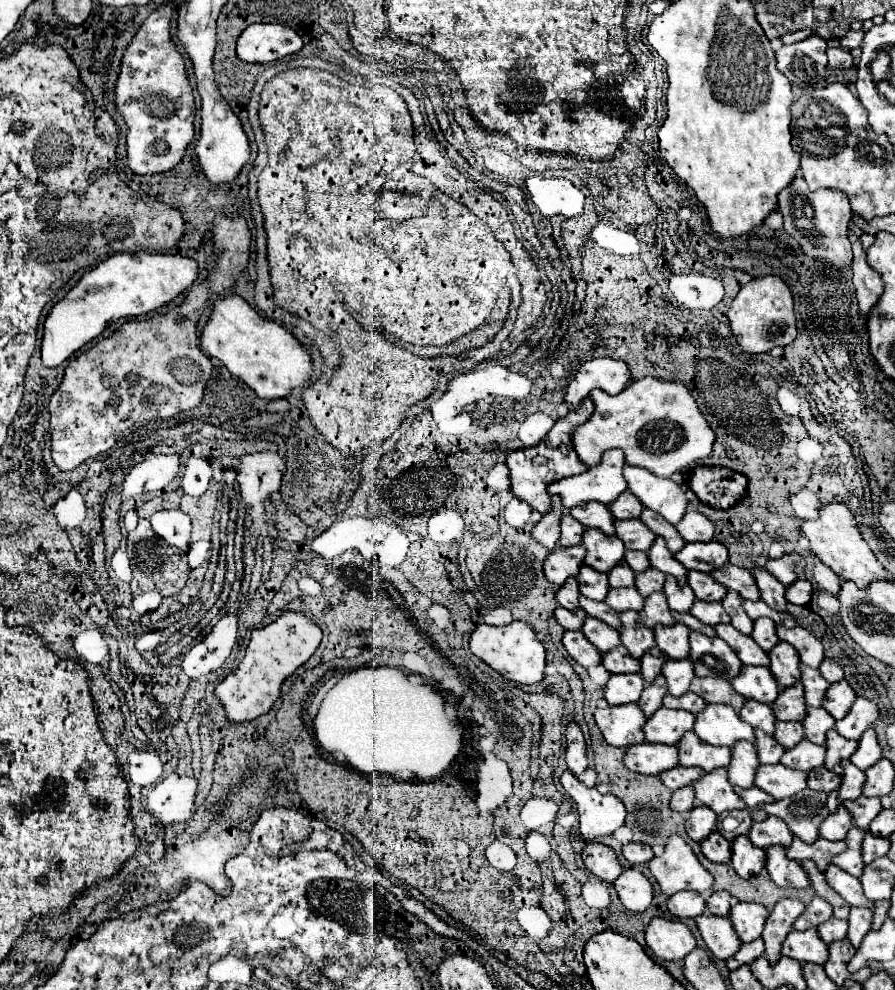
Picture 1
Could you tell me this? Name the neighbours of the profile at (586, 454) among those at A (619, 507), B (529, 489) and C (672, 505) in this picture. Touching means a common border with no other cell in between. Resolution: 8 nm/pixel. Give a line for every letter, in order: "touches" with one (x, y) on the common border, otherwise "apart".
A: apart
B: touches (581, 460)
C: touches (647, 470)

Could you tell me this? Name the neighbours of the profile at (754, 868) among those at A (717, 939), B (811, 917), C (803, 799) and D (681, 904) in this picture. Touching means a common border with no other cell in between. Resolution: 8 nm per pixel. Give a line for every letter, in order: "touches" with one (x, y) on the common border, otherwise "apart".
A: apart
B: apart
C: apart
D: apart

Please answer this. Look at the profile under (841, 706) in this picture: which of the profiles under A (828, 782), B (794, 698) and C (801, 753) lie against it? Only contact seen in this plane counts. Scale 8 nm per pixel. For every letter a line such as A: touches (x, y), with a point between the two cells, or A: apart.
A: apart
B: apart
C: apart

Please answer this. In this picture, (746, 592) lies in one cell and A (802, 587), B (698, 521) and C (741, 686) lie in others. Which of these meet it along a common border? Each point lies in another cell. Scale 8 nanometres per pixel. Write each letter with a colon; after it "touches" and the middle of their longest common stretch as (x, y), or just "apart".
A: apart
B: apart
C: apart

